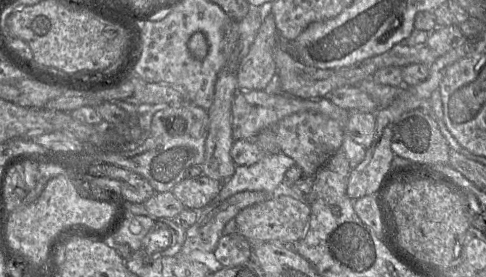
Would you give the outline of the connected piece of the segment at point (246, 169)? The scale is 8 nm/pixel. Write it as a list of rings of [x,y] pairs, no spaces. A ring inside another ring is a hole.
[[[281,151],[264,155],[250,166],[236,166],[234,175],[223,183],[217,199],[225,200],[243,191],[264,191],[275,195],[284,190],[285,173],[294,165],[295,160]]]

